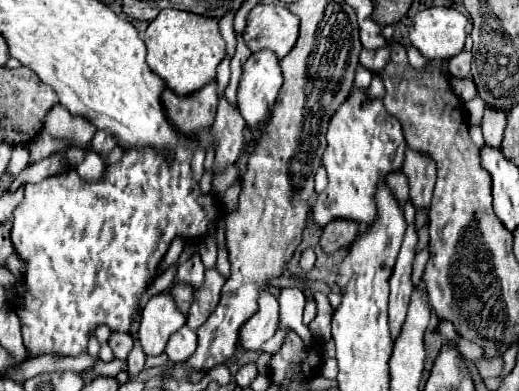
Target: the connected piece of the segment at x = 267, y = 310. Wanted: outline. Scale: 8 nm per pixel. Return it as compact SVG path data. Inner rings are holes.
M261 291L257 305L259 307L255 315L247 319L239 329L239 345L243 345L249 351L257 351L277 331L277 315L279 315L277 297L269 291Z

